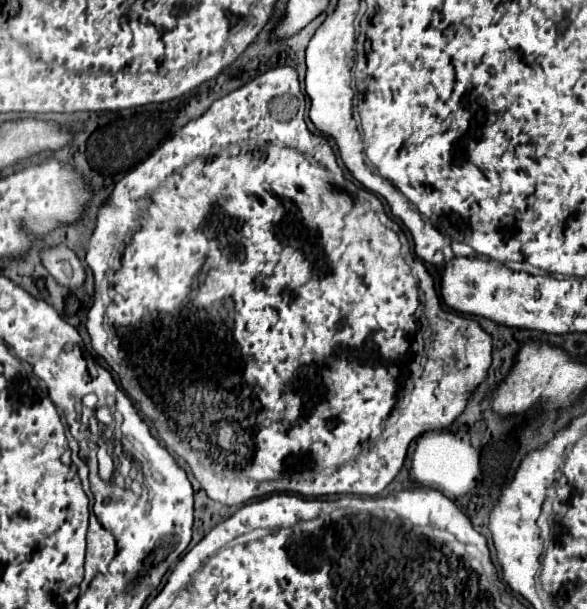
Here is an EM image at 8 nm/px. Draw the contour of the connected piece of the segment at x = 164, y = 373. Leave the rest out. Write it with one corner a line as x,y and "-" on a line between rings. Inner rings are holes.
290,66
272,68
246,86
216,100
206,114
180,128
148,160
122,178
116,184
110,202
100,208
96,230
88,242
86,264
96,278
96,300
88,312
86,328
92,336
94,350
118,374
122,388
140,414
150,418
146,422
156,428
158,440
190,466
194,478
212,500
226,506
244,504
274,492
292,492
306,498
326,494
380,494
400,472
408,444
418,434
448,428
486,380
492,362
492,338
472,318
464,318
450,310
444,312
432,276
426,272
422,261
410,252
402,228
386,215
382,202
372,192
360,190
354,182
344,178
324,137
310,134
306,128
304,94
300,90
298,72
-
252,138
258,144
258,152
250,152
-
212,298
216,298
216,308
190,308
196,300
198,306
210,306
208,300
212,302
-
424,332
422,344
416,342
416,334
-
234,340
242,358
234,358
-
422,362
420,378
416,378
412,390
408,390
408,384
402,386
400,382
410,382
412,368

